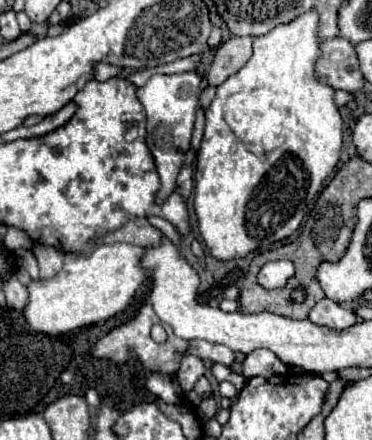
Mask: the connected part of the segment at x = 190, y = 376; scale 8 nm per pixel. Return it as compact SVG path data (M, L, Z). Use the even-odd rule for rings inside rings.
M186 355L186 357L182 359L182 365L180 365L178 373L176 373L176 379L180 381L182 391L184 391L184 393L192 391L194 383L206 373L206 369L208 369L208 367L206 367L204 359L200 359L200 357L196 357L196 355Z

